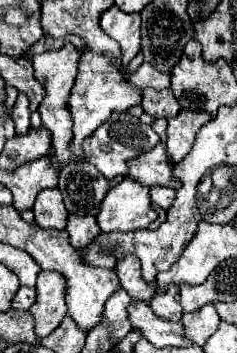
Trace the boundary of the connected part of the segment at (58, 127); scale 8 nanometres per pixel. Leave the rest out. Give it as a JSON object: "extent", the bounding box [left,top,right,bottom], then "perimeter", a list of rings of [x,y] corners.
{"extent":[32,44,80,160],"perimeter":[[[66,44],[60,50],[48,50],[48,52],[42,52],[42,54],[38,54],[38,56],[32,58],[34,74],[36,74],[36,78],[40,82],[44,82],[44,88],[46,88],[46,98],[42,100],[38,112],[42,116],[44,128],[52,136],[52,146],[54,146],[56,156],[60,160],[70,160],[72,158],[72,154],[68,150],[68,144],[72,140],[72,118],[68,114],[66,102],[68,102],[70,88],[72,88],[72,84],[76,80],[76,74],[78,74],[78,60],[80,60],[80,50],[74,44]]]}

